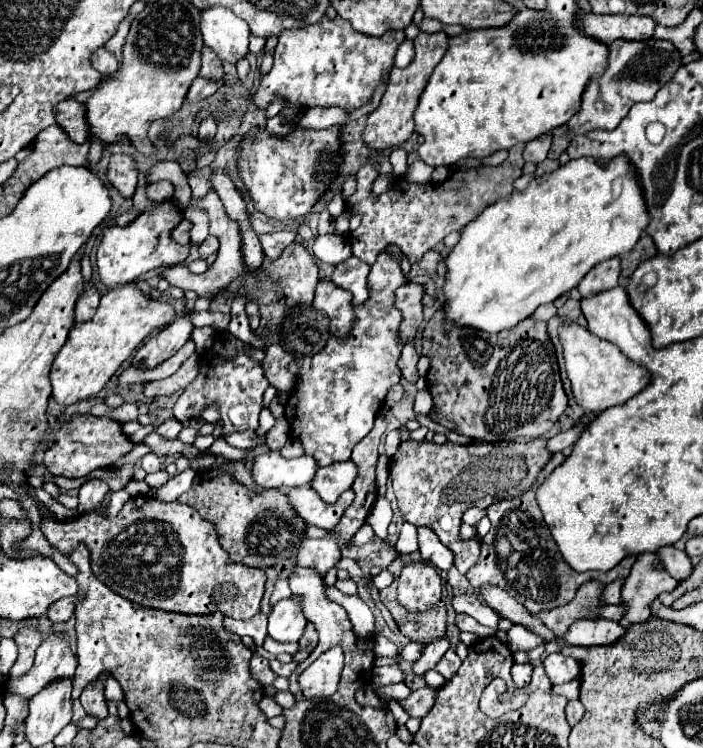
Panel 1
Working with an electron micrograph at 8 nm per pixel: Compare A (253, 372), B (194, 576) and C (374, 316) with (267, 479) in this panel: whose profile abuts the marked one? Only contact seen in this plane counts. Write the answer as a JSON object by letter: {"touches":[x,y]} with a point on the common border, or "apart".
{"A":"apart","B":"apart","C":{"touches":[313,458]}}

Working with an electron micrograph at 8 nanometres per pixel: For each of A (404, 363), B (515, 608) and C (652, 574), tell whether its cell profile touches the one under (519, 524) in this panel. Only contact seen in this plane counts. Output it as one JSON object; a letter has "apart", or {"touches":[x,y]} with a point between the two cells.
{"A":"apart","B":{"touches":[507,594]},"C":{"touches":[631,567]}}

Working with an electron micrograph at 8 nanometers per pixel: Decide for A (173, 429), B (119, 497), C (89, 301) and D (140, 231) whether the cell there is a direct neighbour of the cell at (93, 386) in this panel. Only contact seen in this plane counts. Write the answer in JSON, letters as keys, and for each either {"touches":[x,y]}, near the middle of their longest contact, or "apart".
{"A":"apart","B":"apart","C":{"touches":[94,314]},"D":{"touches":[120,285]}}

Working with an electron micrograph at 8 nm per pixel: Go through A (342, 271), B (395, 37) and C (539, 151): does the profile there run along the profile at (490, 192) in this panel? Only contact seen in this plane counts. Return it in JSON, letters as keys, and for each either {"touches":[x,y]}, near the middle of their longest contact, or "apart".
{"A":{"touches":[362,260]},"B":"apart","C":{"touches":[522,153]}}

